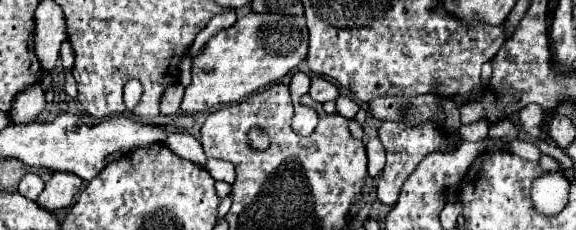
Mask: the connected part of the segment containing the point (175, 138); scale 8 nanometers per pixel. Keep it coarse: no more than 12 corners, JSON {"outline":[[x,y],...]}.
{"outline":[[173,132],[165,140],[179,158],[205,166],[201,142],[187,132]]}

